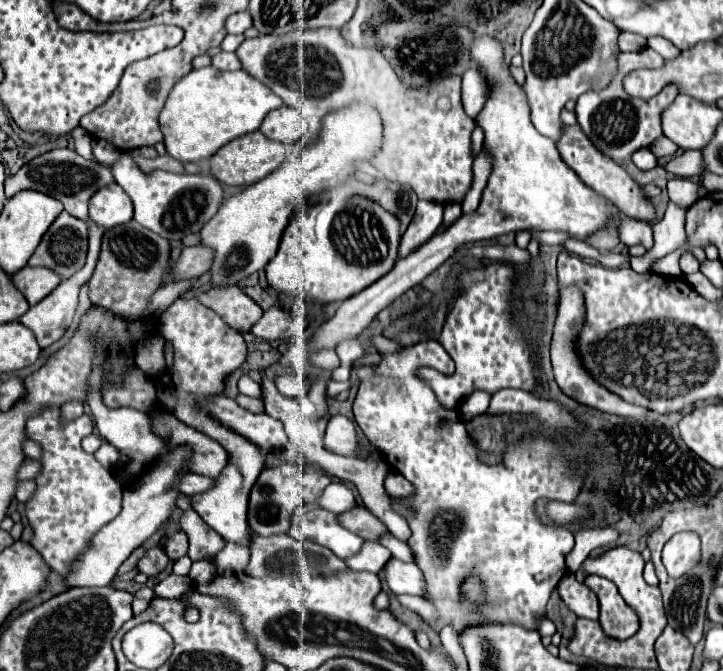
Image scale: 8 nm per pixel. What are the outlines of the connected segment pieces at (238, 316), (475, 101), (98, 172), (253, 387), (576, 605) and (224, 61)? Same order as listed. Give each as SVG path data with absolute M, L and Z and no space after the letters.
M238 286L220 290L210 288L208 292L200 294L198 300L204 306L212 308L222 320L226 320L226 324L230 324L230 328L234 328L240 334L250 332L250 328L262 316L262 308L254 300L250 300Z
M470 68L462 78L462 104L470 118L476 118L476 114L482 110L486 96L488 96L486 78L476 68Z
M56 148L52 152L46 152L28 164L24 164L16 174L6 178L6 198L12 198L14 194L22 190L36 190L42 194L48 194L56 200L60 200L68 214L88 220L88 200L98 188L104 188L114 182L114 176L108 166L94 164L90 160L84 160L76 150L70 148Z
M242 376L238 382L238 390L246 396L260 396L260 386L258 382L254 382L250 376Z
M566 574L560 582L562 582L562 588L558 584L558 592L562 592L562 600L572 612L578 618L598 620L598 598L596 598L596 594L586 584L576 582L574 574Z
M218 52L212 58L212 66L216 66L218 70L238 70L240 68L240 60L232 52Z

